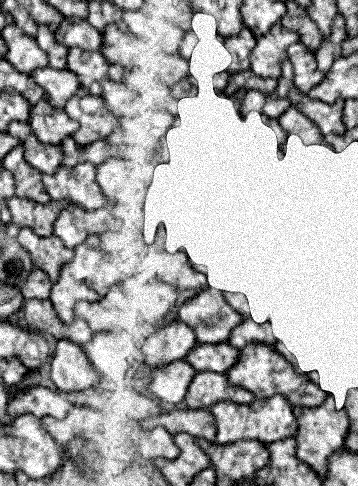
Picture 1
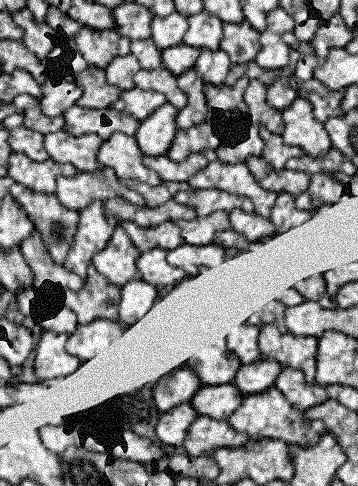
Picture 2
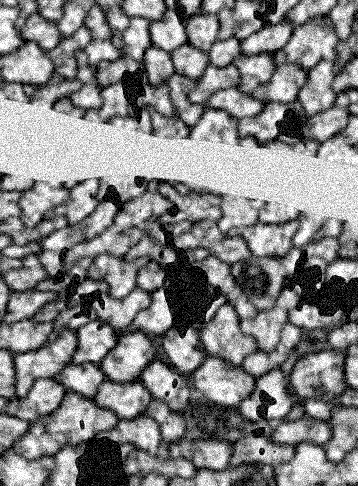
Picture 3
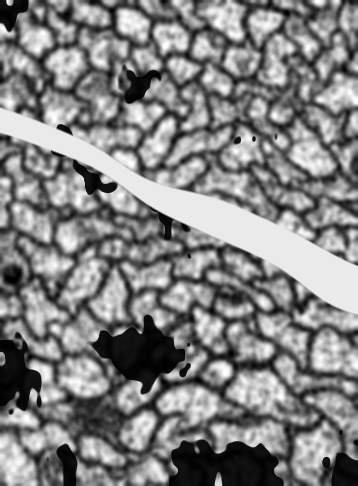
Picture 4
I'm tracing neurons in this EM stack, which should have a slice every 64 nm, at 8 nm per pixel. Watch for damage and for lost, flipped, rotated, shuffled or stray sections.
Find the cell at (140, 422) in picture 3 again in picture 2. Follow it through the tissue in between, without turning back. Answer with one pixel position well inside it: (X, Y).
(205, 434)

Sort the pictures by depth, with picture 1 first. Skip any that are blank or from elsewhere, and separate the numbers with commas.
1, 4, 2, 3

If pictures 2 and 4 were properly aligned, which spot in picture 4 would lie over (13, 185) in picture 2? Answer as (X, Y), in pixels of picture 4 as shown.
(16, 240)

